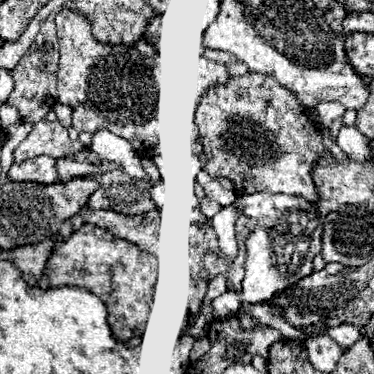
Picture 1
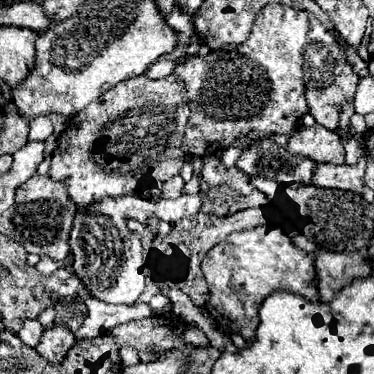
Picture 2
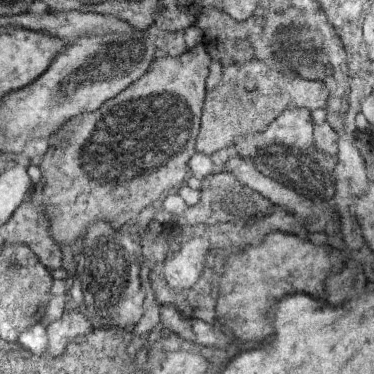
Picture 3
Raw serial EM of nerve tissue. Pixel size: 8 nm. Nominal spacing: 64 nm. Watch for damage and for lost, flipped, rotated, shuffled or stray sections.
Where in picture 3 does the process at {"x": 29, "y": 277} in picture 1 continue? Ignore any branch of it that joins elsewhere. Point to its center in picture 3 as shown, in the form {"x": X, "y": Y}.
{"x": 343, "y": 286}

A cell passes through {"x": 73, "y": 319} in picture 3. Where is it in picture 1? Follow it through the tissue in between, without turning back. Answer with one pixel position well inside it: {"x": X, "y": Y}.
{"x": 322, "y": 351}

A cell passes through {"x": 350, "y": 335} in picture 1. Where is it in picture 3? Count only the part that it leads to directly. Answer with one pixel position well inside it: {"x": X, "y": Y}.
{"x": 36, "y": 340}

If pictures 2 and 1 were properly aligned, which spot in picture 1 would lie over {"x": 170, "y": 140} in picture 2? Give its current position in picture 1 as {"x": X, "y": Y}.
{"x": 210, "y": 143}

